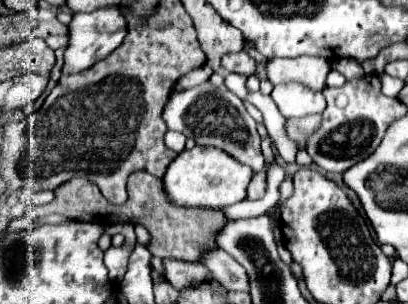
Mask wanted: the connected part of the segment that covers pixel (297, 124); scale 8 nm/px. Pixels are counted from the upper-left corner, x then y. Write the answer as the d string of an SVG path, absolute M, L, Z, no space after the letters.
M306 116L306 118L294 118L286 120L286 130L292 140L300 144L300 148L306 146L306 136L312 134L320 126L320 116Z

